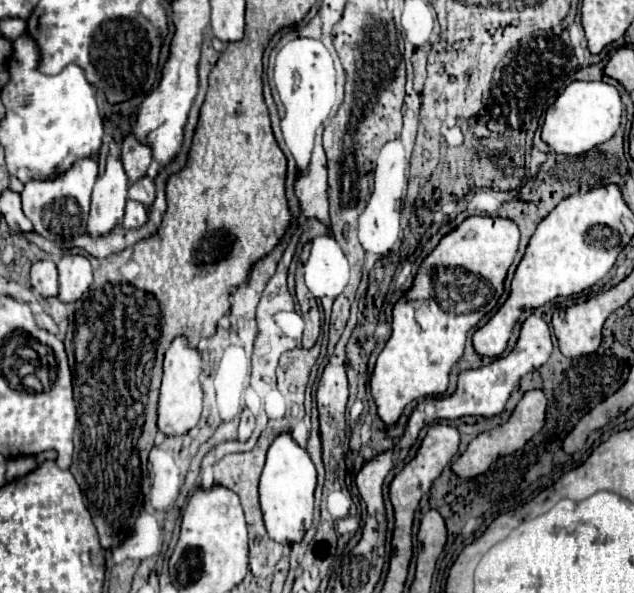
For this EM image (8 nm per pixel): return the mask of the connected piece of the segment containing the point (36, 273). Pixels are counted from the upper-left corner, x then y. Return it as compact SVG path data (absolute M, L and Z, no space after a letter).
M41 260L31 266L31 286L37 294L51 298L59 294L57 266L53 260Z

